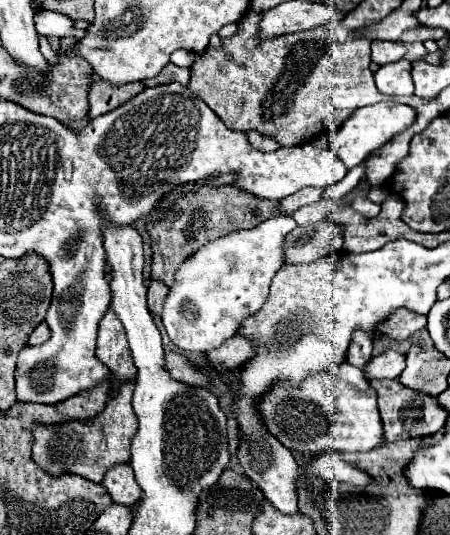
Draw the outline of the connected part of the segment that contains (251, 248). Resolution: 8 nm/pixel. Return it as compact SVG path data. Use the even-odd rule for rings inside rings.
M275 216L261 222L249 230L237 230L223 238L217 238L203 248L199 248L193 256L189 256L175 274L175 284L169 290L163 306L163 326L171 342L183 352L209 352L221 346L227 338L231 338L243 318L255 314L269 294L269 282L275 272L283 266L283 238L295 228L295 220L291 216Z

